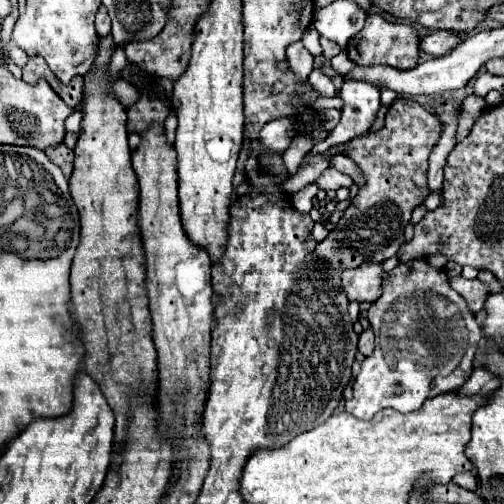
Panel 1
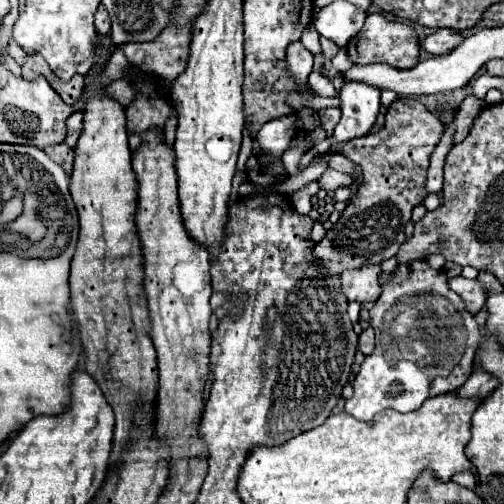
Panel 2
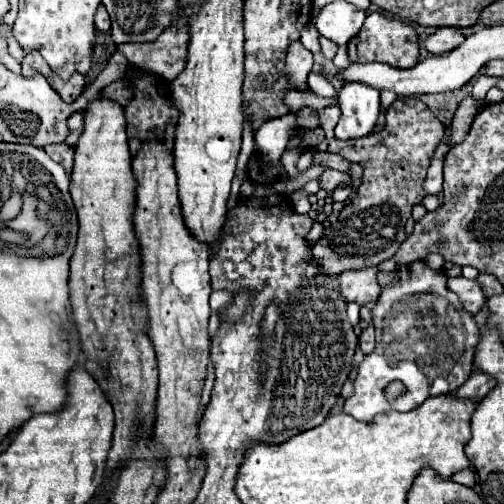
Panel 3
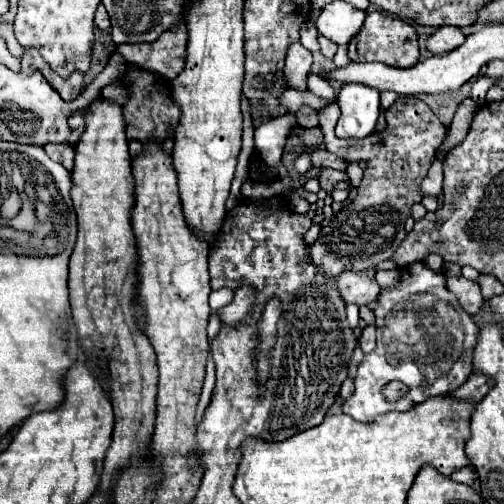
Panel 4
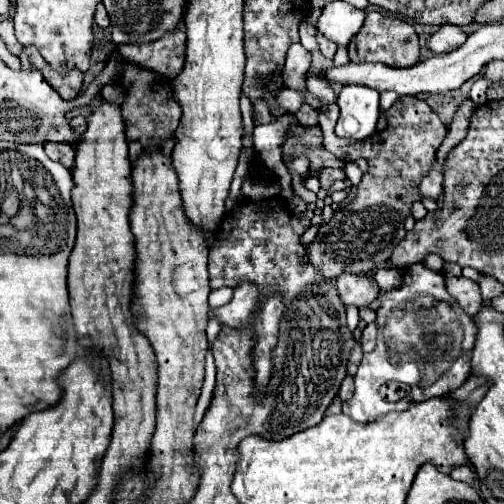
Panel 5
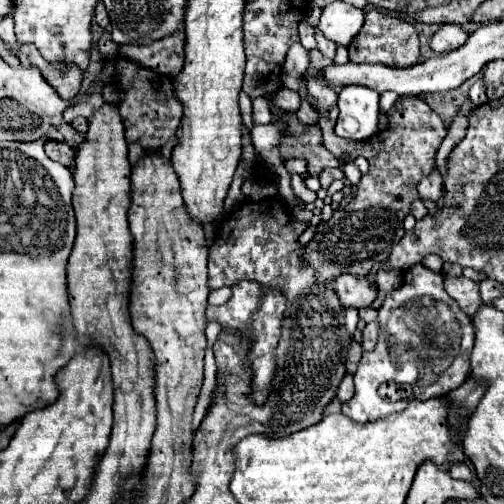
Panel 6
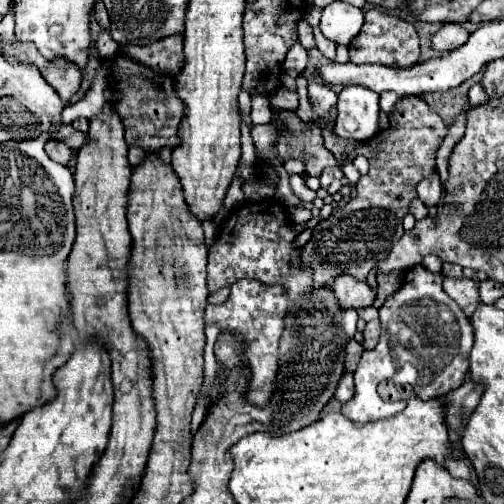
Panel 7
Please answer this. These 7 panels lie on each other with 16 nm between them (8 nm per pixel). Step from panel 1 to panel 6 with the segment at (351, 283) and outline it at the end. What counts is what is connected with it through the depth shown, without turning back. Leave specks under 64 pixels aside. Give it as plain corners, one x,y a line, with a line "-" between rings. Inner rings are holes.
340,274
334,282
334,288
336,288
336,294
338,294
344,308
348,308
348,306
356,306
356,308
370,306
378,294
378,286
372,284
366,276
356,278
352,274

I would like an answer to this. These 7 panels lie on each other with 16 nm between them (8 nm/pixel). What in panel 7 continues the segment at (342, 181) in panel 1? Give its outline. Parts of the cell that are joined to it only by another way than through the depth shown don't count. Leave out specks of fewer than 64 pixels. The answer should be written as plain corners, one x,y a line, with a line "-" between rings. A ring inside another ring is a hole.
326,168
326,170
320,174
321,187
327,189
330,184
332,184
332,180
336,180
336,178
344,178
342,170
340,170
340,168

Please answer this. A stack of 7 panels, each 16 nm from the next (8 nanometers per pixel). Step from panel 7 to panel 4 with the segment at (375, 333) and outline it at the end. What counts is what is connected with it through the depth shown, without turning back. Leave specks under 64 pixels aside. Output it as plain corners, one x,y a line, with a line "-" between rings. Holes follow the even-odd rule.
370,324
370,326
366,326
362,330
362,336
360,336
358,344
360,344
360,348
362,348
364,354
368,354
368,352
374,350
374,346
376,346
376,326
374,324

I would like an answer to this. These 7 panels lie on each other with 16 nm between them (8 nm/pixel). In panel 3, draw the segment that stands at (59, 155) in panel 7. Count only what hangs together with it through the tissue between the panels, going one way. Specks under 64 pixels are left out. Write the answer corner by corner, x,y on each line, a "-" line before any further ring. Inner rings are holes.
52,144
48,148
44,148
44,152
54,160
58,162
68,174
72,172
72,162
74,162
74,150
68,146
68,144

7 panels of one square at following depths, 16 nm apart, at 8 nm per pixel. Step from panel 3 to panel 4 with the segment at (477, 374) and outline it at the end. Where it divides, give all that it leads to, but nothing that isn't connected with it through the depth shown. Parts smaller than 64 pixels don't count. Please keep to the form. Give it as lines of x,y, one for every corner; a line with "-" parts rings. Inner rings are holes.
476,372
476,374
472,374
472,376
466,380
466,384
464,384
462,388
458,388
452,396
454,396
454,398
460,398
460,400
470,400
472,404
478,404
478,400
482,400
482,398
488,394
490,386
492,386
492,380
490,380
488,376

